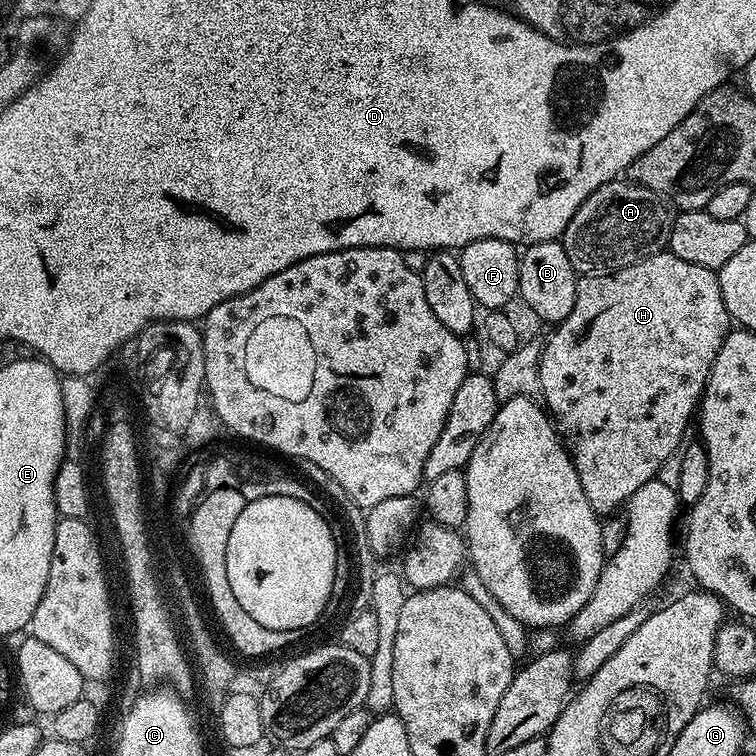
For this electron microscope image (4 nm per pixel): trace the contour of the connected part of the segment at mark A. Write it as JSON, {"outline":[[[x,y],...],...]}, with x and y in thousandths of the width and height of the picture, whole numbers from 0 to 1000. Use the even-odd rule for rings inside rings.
{"outline":[[[825,235],[791,246],[754,288],[743,321],[754,352],[765,362],[808,362],[880,332],[886,320],[892,280],[870,255]]]}

